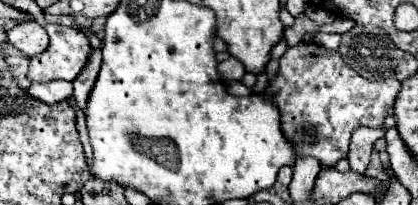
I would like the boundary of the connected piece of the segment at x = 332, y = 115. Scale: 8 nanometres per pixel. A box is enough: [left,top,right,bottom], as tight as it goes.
[261,42,401,168]

